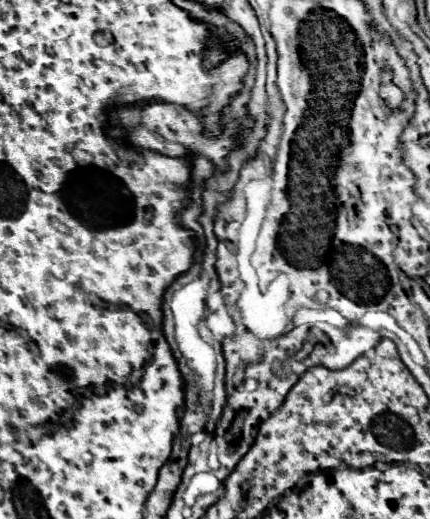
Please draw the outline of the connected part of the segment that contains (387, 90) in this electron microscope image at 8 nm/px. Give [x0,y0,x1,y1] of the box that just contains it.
[380,70,404,110]

